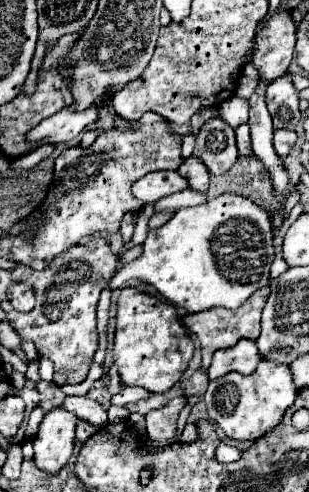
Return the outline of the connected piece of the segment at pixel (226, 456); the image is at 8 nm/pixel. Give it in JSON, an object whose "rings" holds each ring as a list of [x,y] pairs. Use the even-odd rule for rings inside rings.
{"rings":[[[220,444],[220,446],[216,448],[216,460],[218,460],[218,462],[224,462],[224,464],[238,460],[238,458],[240,458],[240,454],[242,454],[242,452],[240,452],[236,446]]]}

